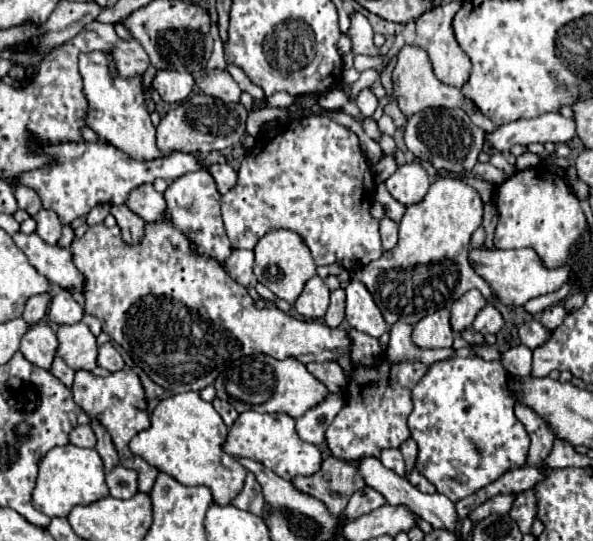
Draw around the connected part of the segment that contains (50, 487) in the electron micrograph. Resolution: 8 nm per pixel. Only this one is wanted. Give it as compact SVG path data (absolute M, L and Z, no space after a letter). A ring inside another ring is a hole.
M62 445L50 449L40 461L36 487L32 491L32 505L48 517L66 517L76 505L90 505L108 497L104 483L104 465L96 449L84 449L76 445Z

